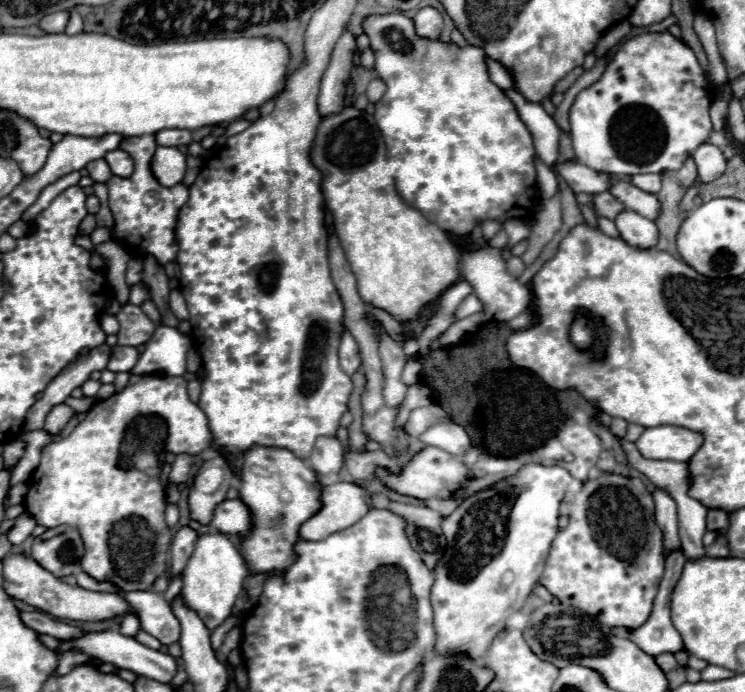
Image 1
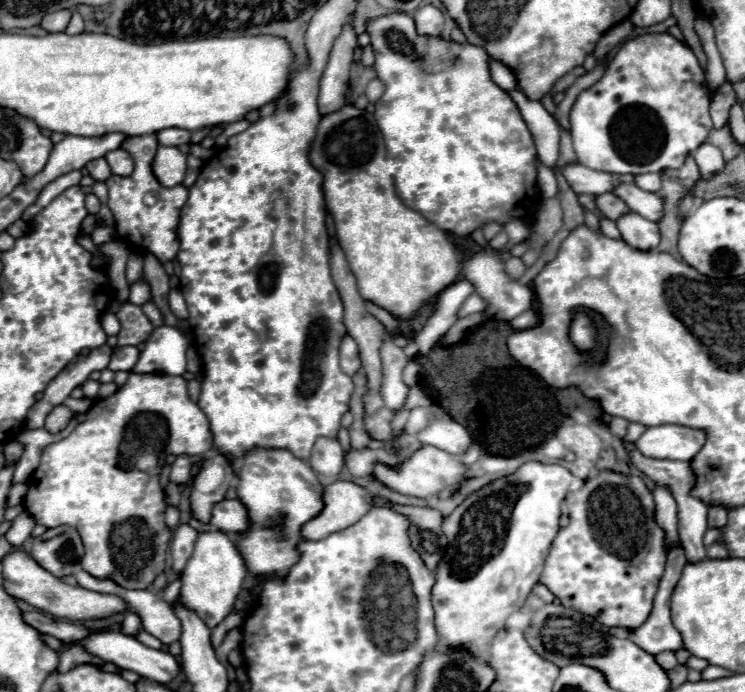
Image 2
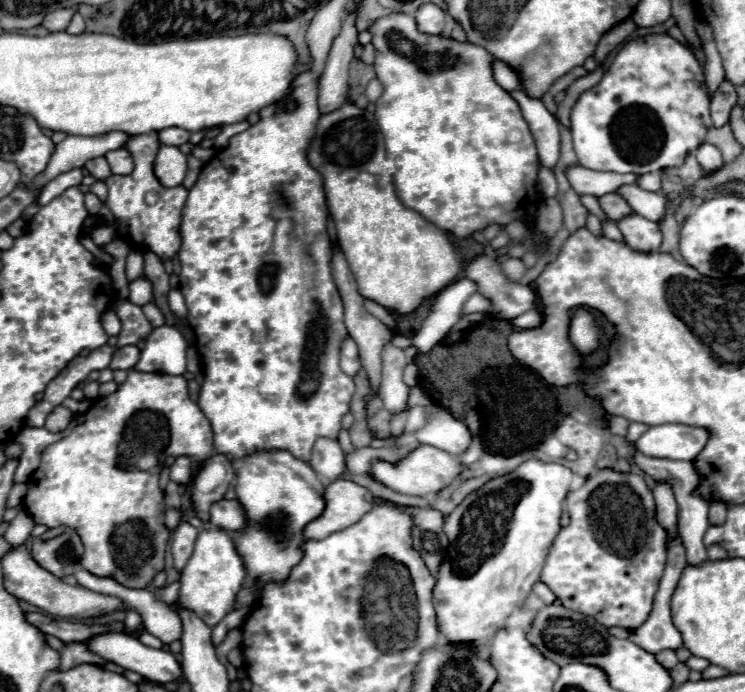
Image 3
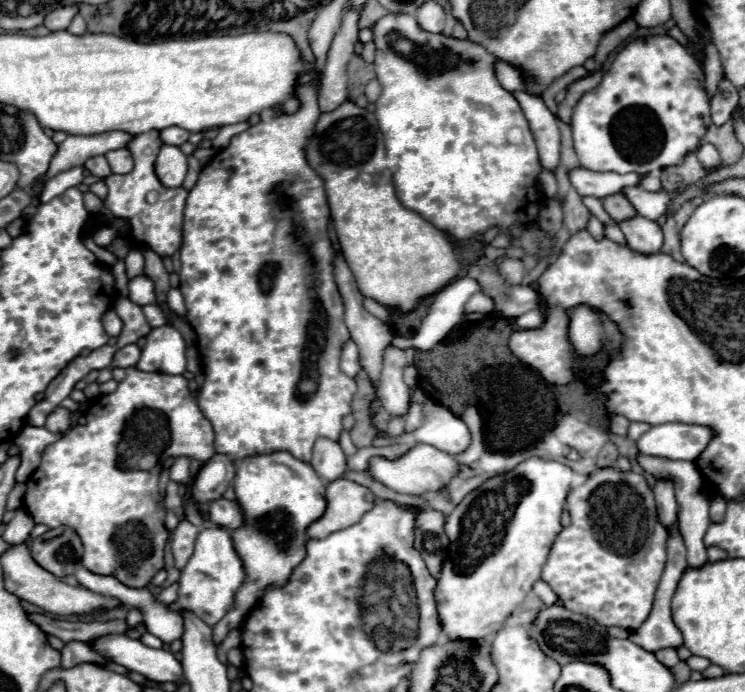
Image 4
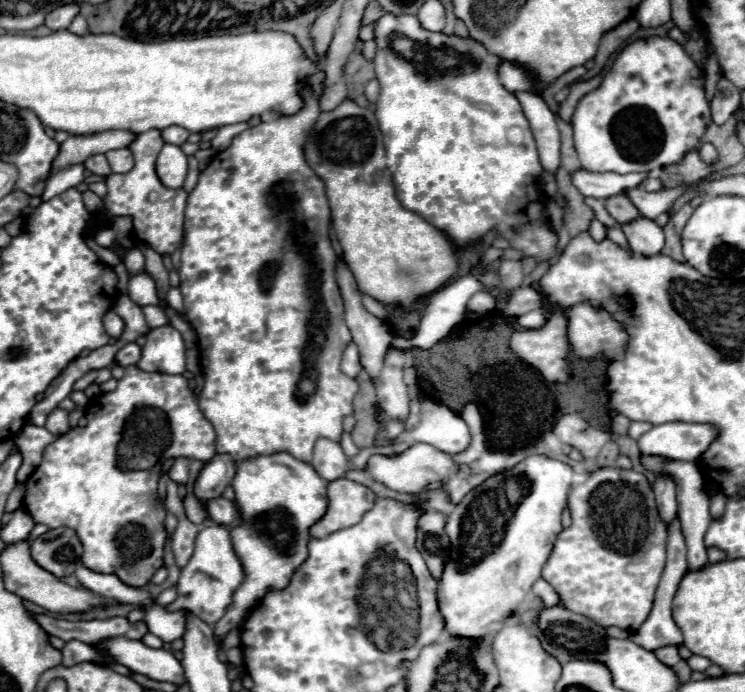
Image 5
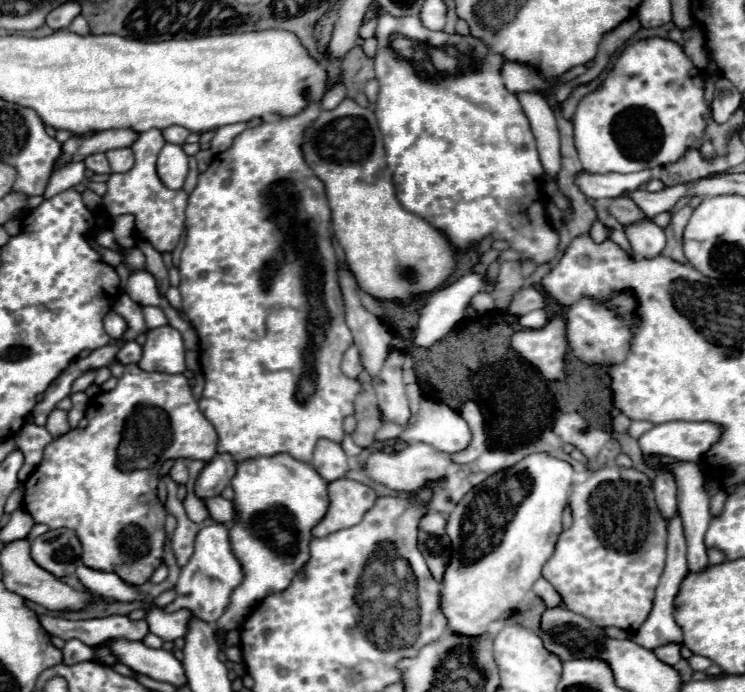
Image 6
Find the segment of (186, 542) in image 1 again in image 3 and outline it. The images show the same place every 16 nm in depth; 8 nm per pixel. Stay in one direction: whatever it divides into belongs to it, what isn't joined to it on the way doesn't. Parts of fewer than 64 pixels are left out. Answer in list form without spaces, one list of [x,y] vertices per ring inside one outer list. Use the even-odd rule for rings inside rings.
[[[180,522],[178,528],[172,534],[172,556],[174,556],[174,568],[182,570],[188,558],[194,552],[194,542],[198,536],[198,528],[194,528],[190,522]]]

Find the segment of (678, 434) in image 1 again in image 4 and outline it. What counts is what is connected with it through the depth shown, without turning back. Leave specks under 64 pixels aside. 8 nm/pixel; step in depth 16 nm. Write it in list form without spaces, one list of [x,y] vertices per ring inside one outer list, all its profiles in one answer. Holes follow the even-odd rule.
[[[668,422],[652,426],[640,436],[638,448],[646,456],[660,456],[670,460],[698,460],[700,452],[710,444],[714,430],[698,424]]]

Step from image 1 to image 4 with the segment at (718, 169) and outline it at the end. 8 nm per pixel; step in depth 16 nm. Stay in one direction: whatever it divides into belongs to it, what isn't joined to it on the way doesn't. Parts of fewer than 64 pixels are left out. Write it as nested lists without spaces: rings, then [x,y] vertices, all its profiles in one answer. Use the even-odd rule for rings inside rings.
[[[702,144],[698,150],[696,150],[700,162],[706,166],[706,168],[714,168],[720,164],[720,154],[718,150],[712,146],[712,144]]]

